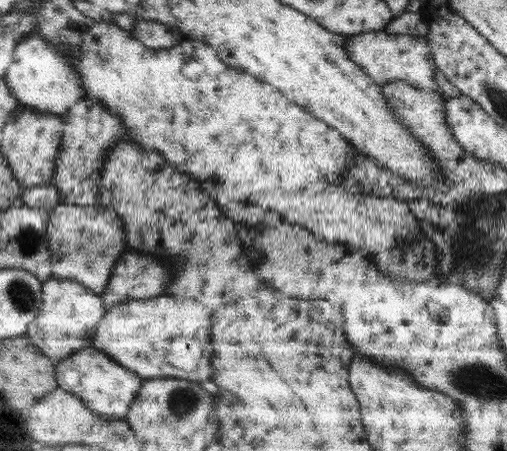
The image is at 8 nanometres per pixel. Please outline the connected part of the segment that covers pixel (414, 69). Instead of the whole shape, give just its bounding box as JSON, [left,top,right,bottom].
[345,29,439,92]

